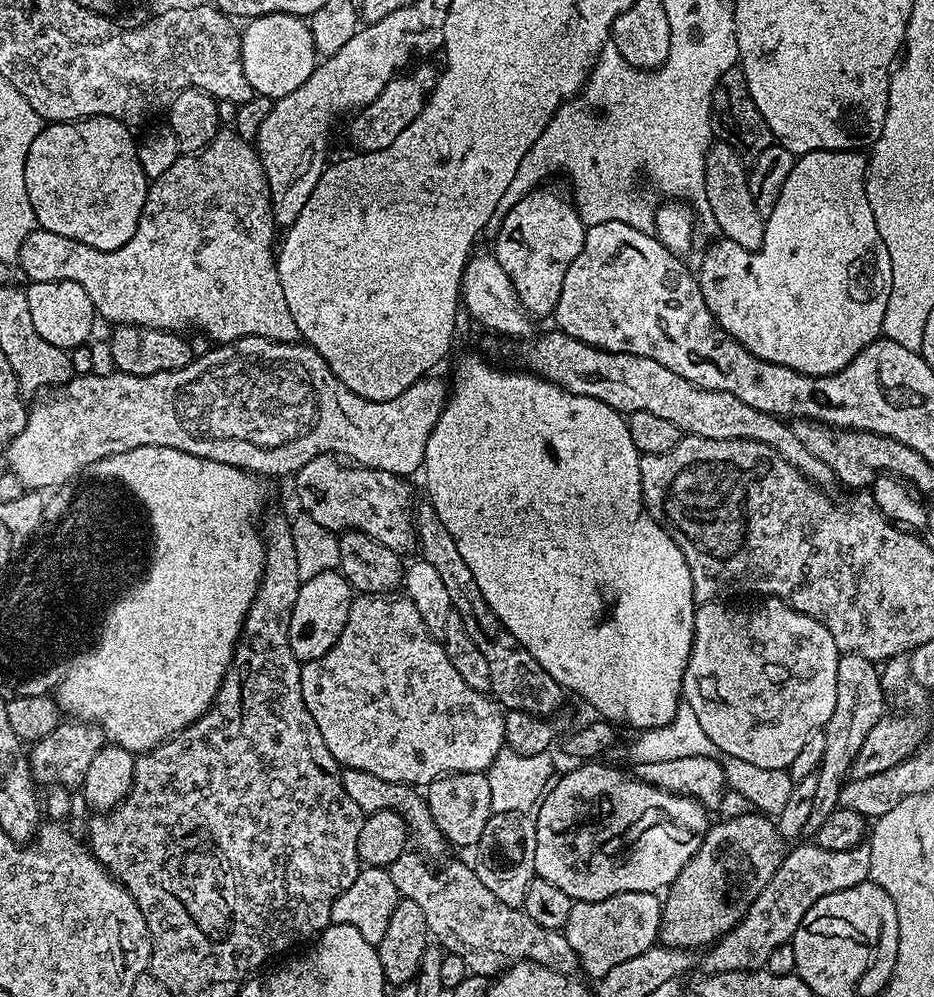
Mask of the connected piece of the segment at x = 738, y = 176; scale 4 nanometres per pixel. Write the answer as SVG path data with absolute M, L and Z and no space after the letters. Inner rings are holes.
M721 140L712 143L706 154L706 198L712 211L711 223L720 227L719 235L723 239L736 242L742 250L756 252L761 248L765 241L766 217L758 214L754 198L750 198L748 168L739 154Z

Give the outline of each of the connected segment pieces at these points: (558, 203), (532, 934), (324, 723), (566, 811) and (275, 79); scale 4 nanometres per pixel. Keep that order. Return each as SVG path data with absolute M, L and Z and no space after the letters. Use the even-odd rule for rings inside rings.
M529 192L506 214L494 237L494 255L509 276L522 306L535 318L551 317L562 294L562 282L570 262L578 258L584 245L586 226L567 199L552 192Z
M405 850L387 869L401 897L415 902L422 910L435 943L462 958L471 975L495 978L523 960L565 974L577 971L576 955L563 931L538 926L538 922L526 915L523 908L511 908L506 906L506 902L498 902L498 898L482 886L482 878L478 878L475 867L448 864L436 873L430 865L420 852Z
M360 594L352 601L352 612L348 616L346 626L342 634L336 639L333 646L322 658L307 661L301 667L300 677L302 678L302 698L306 702L306 710L310 710L310 718L322 730L322 742L326 742L326 750L334 754L336 763L345 769L365 771L374 774L377 778L385 779L386 782L402 783L413 786L427 786L440 776L453 772L482 772L487 773L495 756L505 747L504 724L506 728L506 716L499 704L495 703L491 695L471 689L454 670L450 658L439 639L432 637L428 627L422 622L422 614L414 606L414 602L407 598L401 600L388 600L384 594Z
M580 762L560 781L544 792L534 812L536 821L536 875L566 890L573 902L601 900L619 892L655 892L667 889L700 849L710 827L709 809L691 796L673 796L670 792L619 772L601 762Z
M275 12L269 16L251 17L245 24L248 25L240 32L240 53L246 82L250 82L253 93L275 102L298 90L318 65L318 53L307 23L299 16Z

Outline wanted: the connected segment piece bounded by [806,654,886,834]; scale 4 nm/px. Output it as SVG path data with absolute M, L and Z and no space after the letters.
M841 655L838 662L838 698L834 702L834 714L823 729L826 738L826 754L822 754L822 762L815 773L818 778L818 790L814 794L814 806L810 810L807 831L814 834L826 818L841 803L840 789L852 771L854 758L858 758L858 750L862 750L862 742L866 742L866 734L874 730L877 722L886 715L886 697L880 685L880 674L873 661L853 656Z

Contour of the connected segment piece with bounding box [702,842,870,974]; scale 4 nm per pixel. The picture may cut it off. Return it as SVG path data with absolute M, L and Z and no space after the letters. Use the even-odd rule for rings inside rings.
M814 842L798 845L793 852L791 849L785 855L774 878L766 882L762 894L754 898L754 902L745 916L740 919L740 923L703 953L703 971L711 974L755 972L763 969L770 954L778 946L791 941L802 918L806 918L806 910L810 910L810 906L818 902L818 898L826 898L826 894L834 894L850 886L858 886L865 883L869 877L870 849L867 846L831 852L825 848L819 848Z

